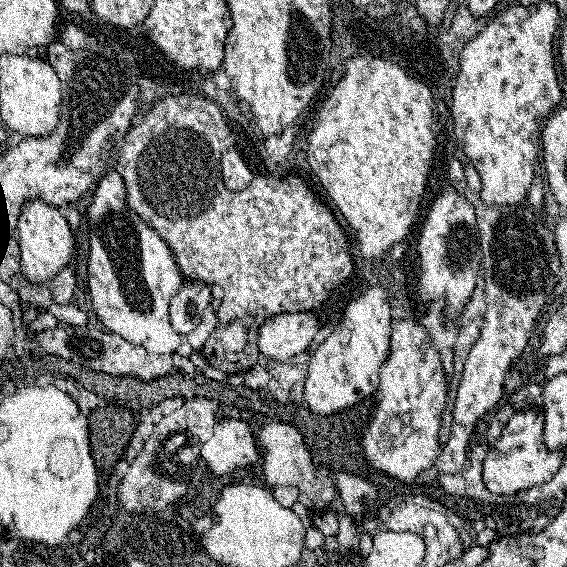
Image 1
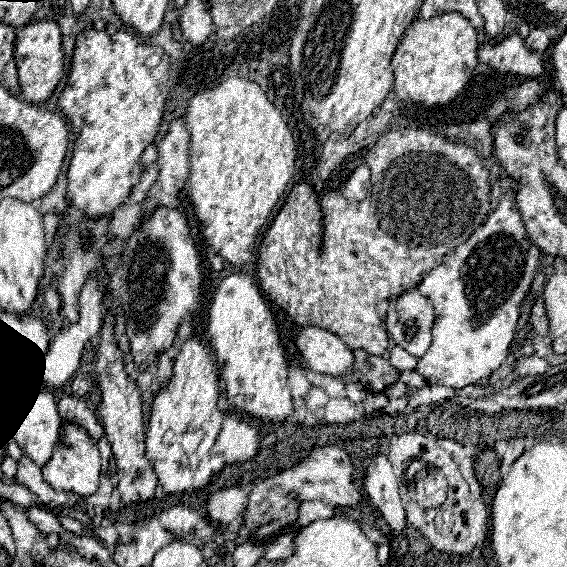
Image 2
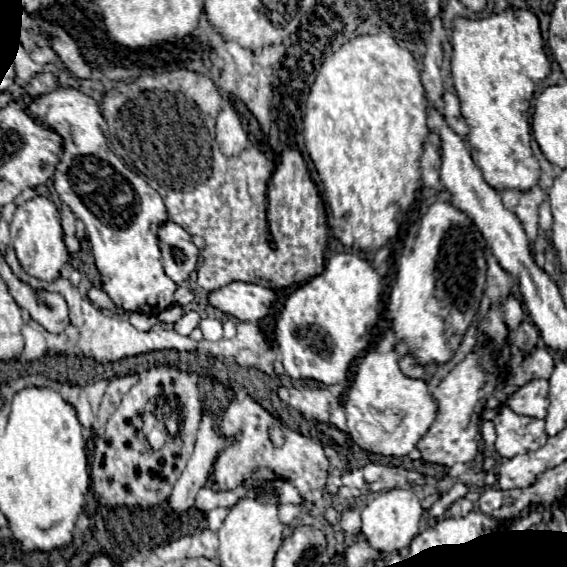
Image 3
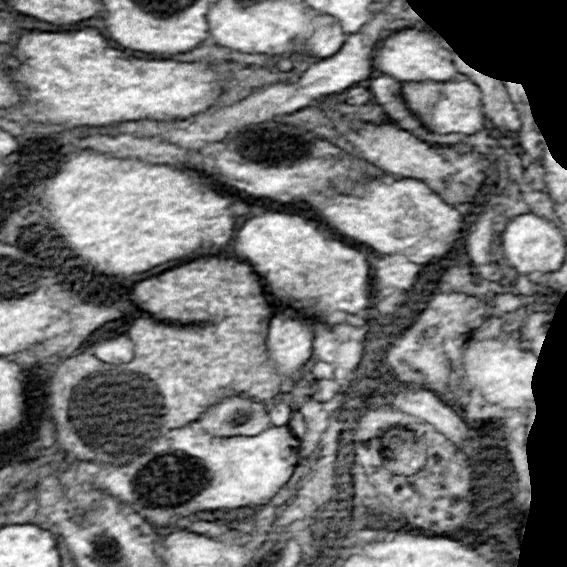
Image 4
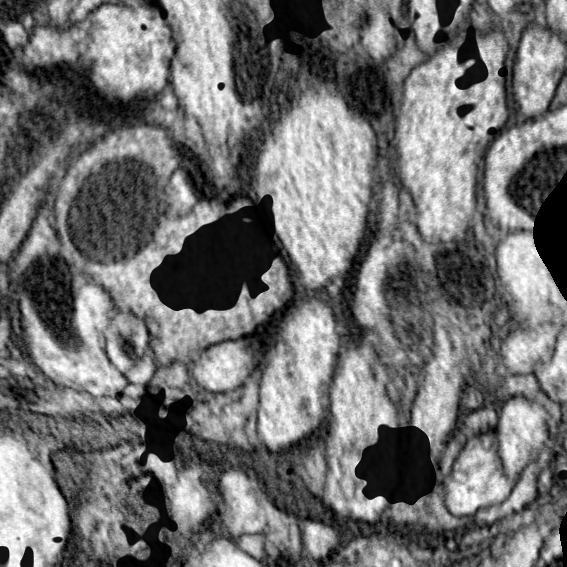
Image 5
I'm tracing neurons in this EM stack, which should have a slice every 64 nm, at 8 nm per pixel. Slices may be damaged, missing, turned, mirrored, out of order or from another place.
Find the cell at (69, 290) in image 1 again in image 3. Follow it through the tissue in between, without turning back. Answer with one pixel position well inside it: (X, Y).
(68, 216)

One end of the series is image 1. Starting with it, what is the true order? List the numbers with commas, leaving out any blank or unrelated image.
1, 5, 2, 4, 3

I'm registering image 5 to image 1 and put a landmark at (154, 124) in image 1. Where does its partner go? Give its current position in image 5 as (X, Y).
(90, 165)

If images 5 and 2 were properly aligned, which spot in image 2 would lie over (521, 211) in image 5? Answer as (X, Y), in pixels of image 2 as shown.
(19, 181)

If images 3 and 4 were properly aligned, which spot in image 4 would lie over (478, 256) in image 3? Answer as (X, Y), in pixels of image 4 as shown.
(279, 129)

